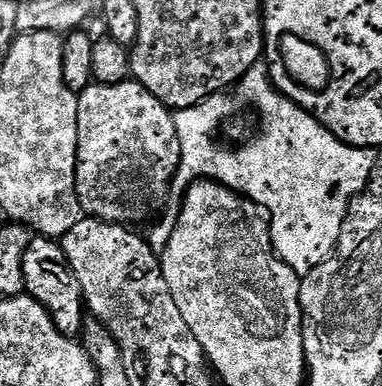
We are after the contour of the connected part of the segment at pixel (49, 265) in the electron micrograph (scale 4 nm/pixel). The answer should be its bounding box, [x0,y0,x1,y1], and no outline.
[24,236,86,340]

